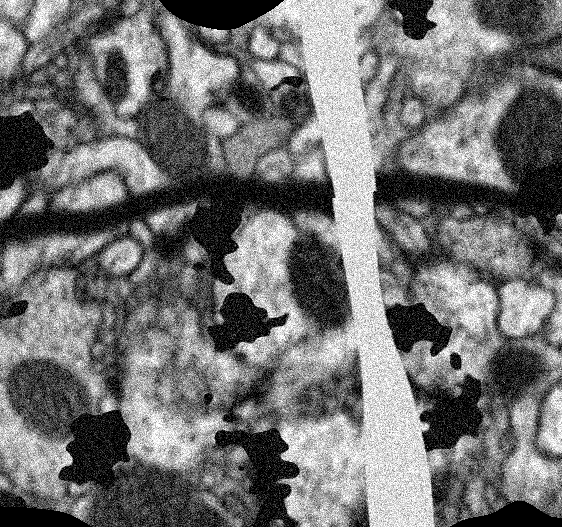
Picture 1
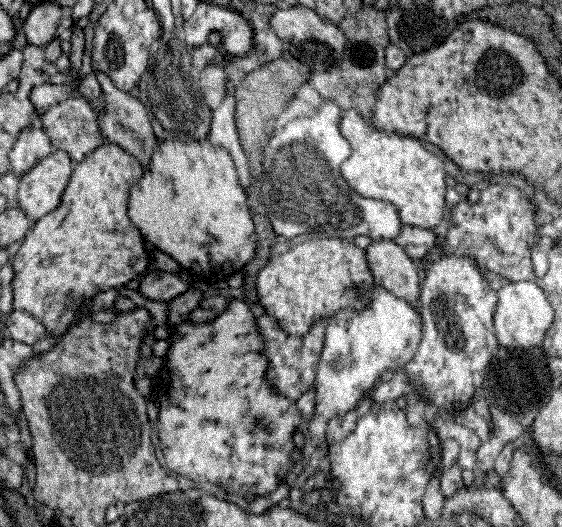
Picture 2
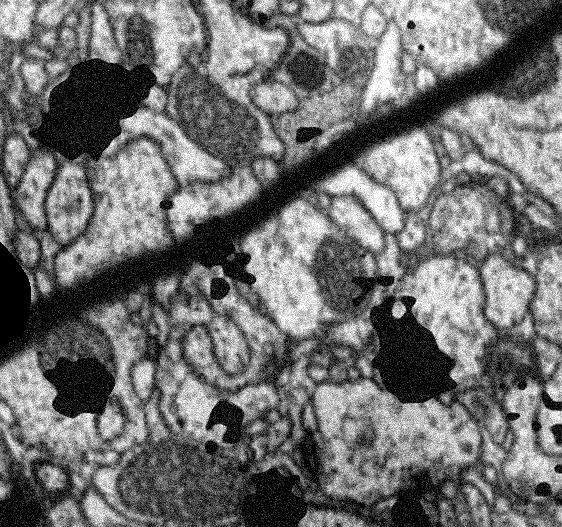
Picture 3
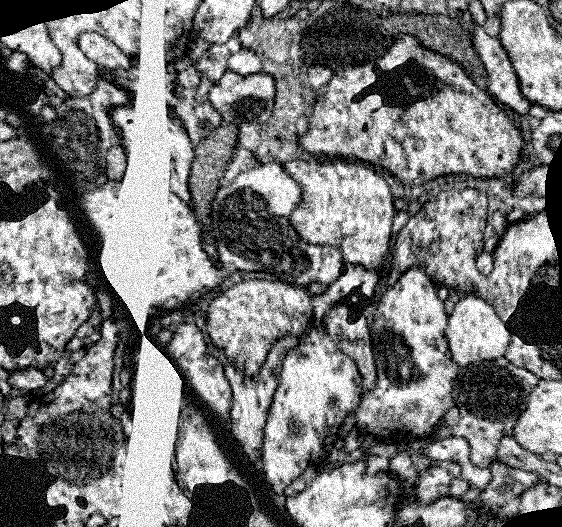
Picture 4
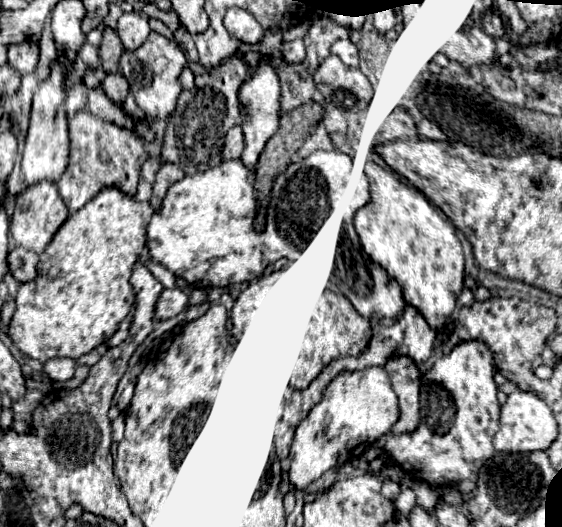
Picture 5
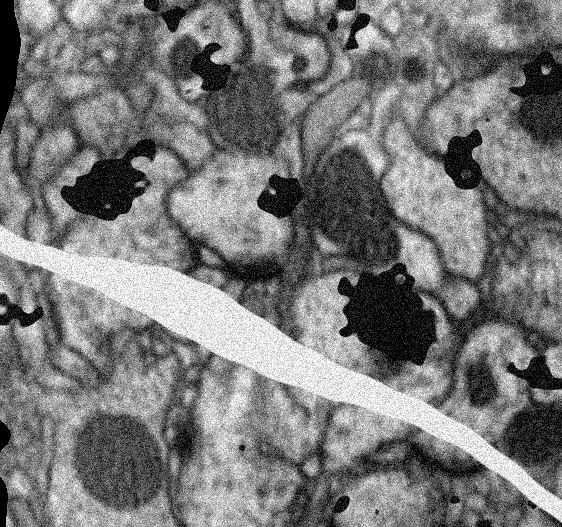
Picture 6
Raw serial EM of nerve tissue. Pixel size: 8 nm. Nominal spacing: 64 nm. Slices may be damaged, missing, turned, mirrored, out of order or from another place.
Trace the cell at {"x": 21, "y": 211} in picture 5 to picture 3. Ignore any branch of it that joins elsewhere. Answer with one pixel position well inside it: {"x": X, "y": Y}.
{"x": 69, "y": 208}

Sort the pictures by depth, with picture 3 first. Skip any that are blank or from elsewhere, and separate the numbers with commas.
3, 1, 6, 2, 4, 5

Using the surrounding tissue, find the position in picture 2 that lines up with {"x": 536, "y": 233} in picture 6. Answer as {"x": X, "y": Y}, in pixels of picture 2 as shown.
{"x": 492, "y": 189}

